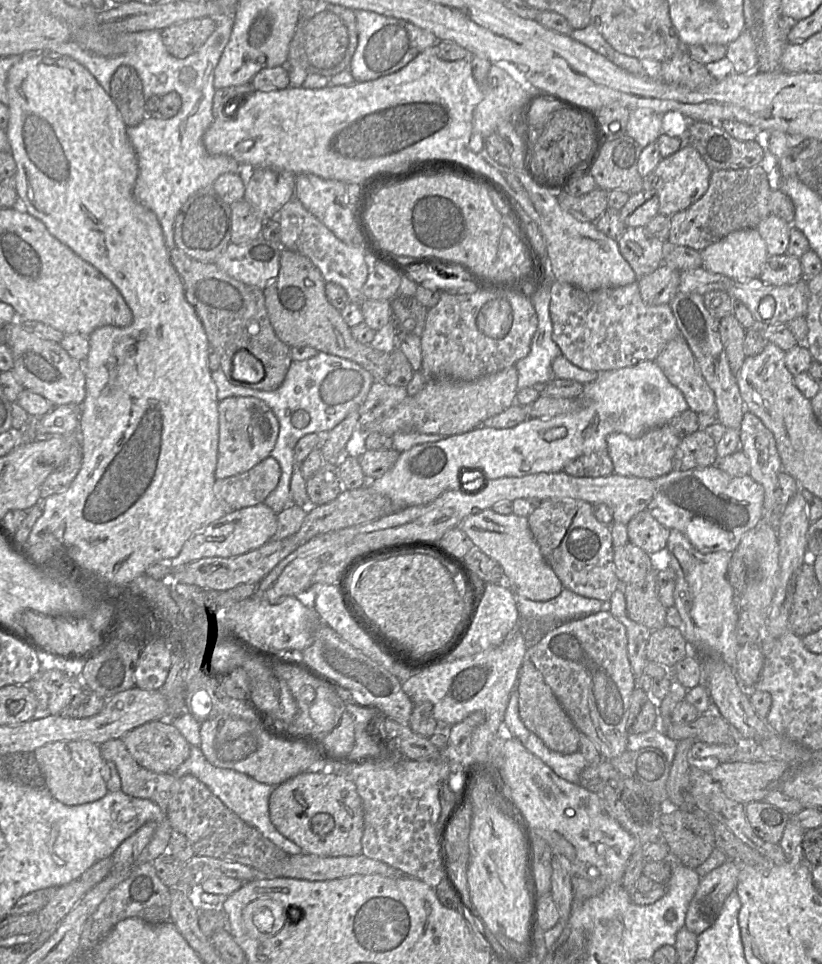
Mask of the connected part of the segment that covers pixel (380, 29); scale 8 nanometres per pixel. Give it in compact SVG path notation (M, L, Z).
M353 10L356 16L358 44L349 70L356 82L365 82L392 74L438 43L436 36L408 21L368 10Z

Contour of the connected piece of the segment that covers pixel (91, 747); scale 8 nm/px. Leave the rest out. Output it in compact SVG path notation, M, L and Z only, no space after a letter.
M57 741L46 744L33 752L46 780L46 788L60 802L82 805L104 797L108 790L102 775L104 759L100 746L90 741Z

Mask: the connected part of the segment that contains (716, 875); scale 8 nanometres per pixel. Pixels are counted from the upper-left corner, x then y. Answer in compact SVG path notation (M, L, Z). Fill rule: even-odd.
M728 860L700 877L685 916L689 931L698 935L715 922L725 899L736 888L738 874L738 864Z

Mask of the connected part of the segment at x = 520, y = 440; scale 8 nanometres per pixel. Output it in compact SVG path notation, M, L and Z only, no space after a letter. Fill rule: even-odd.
M641 361L634 366L599 372L594 381L583 385L583 392L576 397L583 400L583 408L576 412L549 419L528 418L506 429L479 426L437 442L416 445L400 453L393 467L381 478L369 481L370 487L388 497L397 506L397 510L401 510L409 506L431 503L446 491L461 490L461 480L466 477L477 476L480 479L494 480L561 472L569 462L582 455L607 450L607 437L612 433L624 433L631 438L637 438L650 429L667 424L676 415L688 409L682 392L670 383L655 361Z

